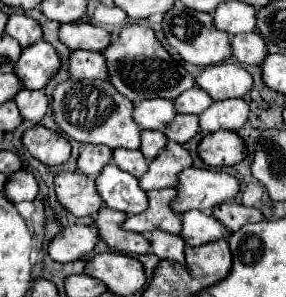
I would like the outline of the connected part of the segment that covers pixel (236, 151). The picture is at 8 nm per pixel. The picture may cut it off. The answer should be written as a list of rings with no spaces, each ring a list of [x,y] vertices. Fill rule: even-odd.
[[[216,131],[198,143],[198,157],[210,167],[234,165],[246,157],[246,147],[234,131]]]

